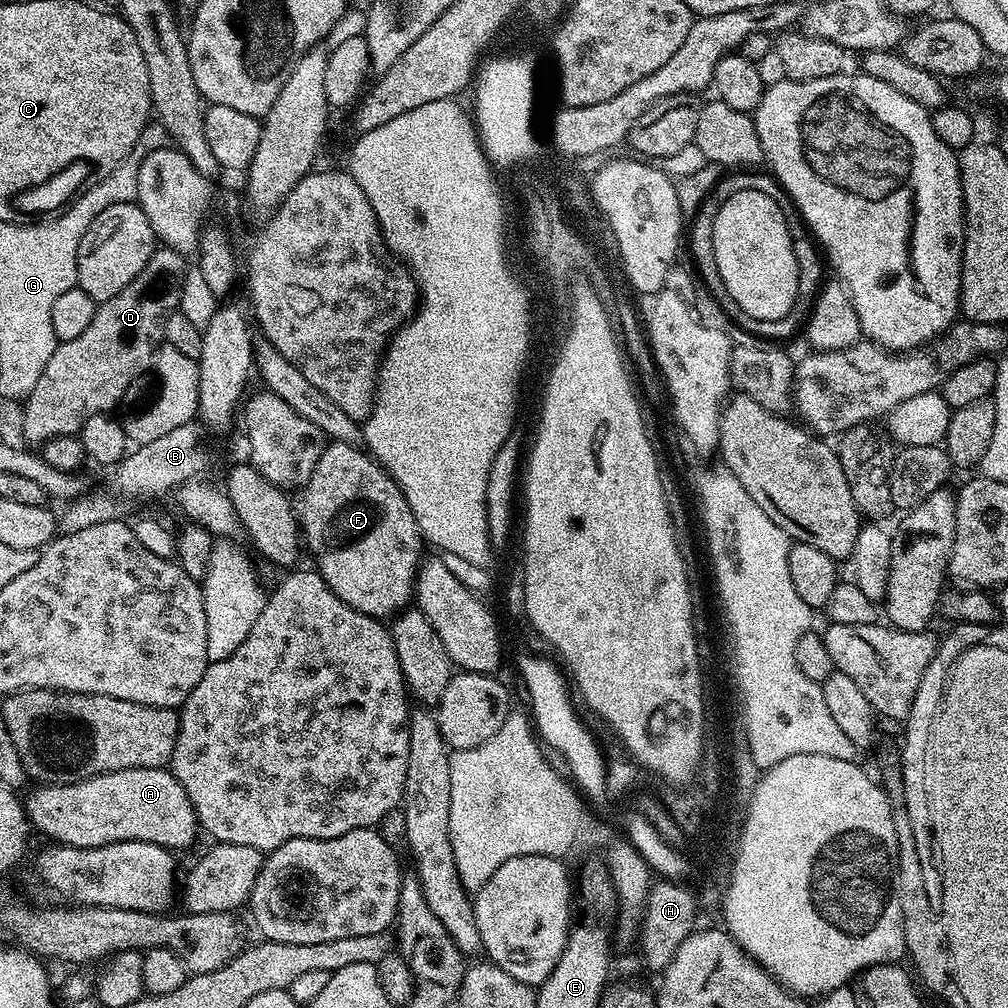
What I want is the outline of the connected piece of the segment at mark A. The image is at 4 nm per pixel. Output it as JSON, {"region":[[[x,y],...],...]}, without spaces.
{"region":[[[167,767],[162,768],[123,768],[117,772],[103,772],[101,776],[95,776],[89,780],[83,780],[77,784],[46,784],[43,786],[33,787],[33,792],[29,794],[28,800],[26,796],[26,811],[28,813],[28,822],[33,829],[36,828],[44,836],[49,836],[49,841],[55,842],[60,846],[70,848],[97,848],[103,844],[113,844],[114,842],[130,842],[137,840],[138,842],[154,842],[158,846],[169,850],[177,850],[176,848],[188,848],[196,840],[196,832],[198,833],[198,821],[196,819],[196,811],[190,802],[190,798],[186,794],[186,790],[182,790],[182,786],[177,782],[176,777],[172,775]]]}

